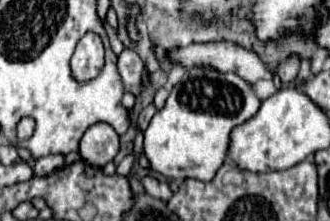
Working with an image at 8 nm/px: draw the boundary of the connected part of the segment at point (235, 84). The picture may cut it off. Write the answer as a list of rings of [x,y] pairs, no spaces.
[[[193,66],[185,72],[181,82],[177,86],[173,86],[173,90],[165,102],[165,108],[153,116],[149,128],[143,132],[145,156],[149,158],[151,168],[169,180],[195,178],[201,182],[209,182],[209,180],[213,180],[215,172],[221,168],[221,164],[227,158],[231,130],[239,124],[245,124],[249,118],[253,118],[259,108],[261,108],[261,100],[255,94],[253,86],[249,82],[245,82],[243,78],[239,78],[237,74],[219,72],[209,66]]]

